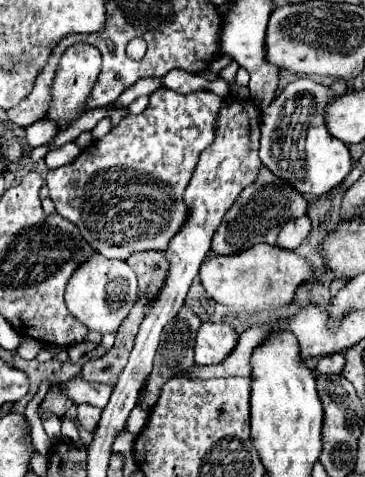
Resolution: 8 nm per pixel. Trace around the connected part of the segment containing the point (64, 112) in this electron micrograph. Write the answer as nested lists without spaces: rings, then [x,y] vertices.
[[[74,43],[74,47],[68,47],[64,51],[58,71],[56,71],[56,77],[54,77],[50,107],[48,107],[48,113],[44,115],[46,119],[52,119],[58,125],[58,133],[66,131],[72,121],[76,121],[80,115],[84,115],[86,101],[98,81],[100,65],[102,65],[100,51],[88,43]]]

